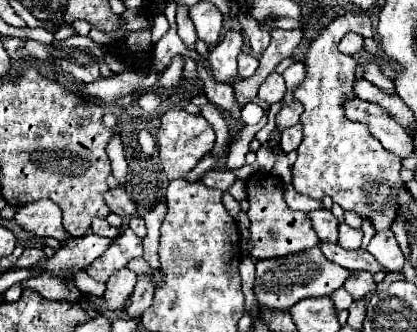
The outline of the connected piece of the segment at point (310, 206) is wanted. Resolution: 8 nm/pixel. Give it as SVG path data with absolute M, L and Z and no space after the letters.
M286 186L284 198L286 198L286 204L288 204L292 210L306 210L306 212L310 212L310 210L320 210L320 208L324 208L322 202L310 200L310 198L298 194L292 186Z

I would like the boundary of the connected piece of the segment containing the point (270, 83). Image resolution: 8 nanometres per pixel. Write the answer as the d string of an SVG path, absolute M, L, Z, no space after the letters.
M272 72L268 76L268 80L262 84L262 88L258 90L258 98L266 100L270 104L280 102L284 98L284 94L286 94L286 84L284 84L282 74L278 74L278 72Z

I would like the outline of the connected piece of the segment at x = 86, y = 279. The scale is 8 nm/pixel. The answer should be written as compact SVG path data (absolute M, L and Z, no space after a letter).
M85 270L78 271L74 275L74 281L76 287L85 295L88 294L93 297L102 297L106 290L105 283L95 281L93 278L88 276Z

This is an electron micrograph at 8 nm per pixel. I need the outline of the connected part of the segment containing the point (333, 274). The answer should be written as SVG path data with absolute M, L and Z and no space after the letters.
M316 244L306 252L296 252L280 258L270 258L270 260L258 260L254 294L260 306L266 306L270 310L288 310L290 306L294 306L304 298L330 296L334 290L338 290L346 282L348 276L350 276L350 270L344 270L338 264L326 260L320 246Z

